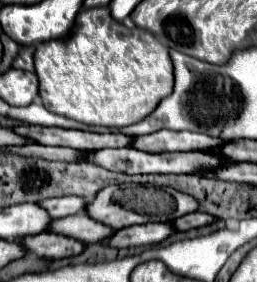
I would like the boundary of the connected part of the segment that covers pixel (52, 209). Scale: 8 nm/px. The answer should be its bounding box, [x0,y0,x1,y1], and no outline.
[37,197,87,219]

